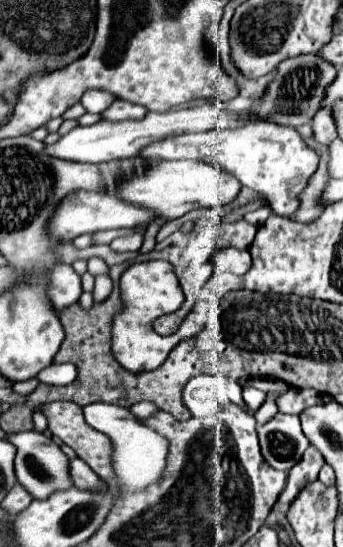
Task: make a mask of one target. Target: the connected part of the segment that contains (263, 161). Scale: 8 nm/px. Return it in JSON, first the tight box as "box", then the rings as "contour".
{"box":[141,123,319,209],"contour":[[[249,123],[237,129],[209,129],[203,133],[167,137],[165,141],[157,141],[155,145],[143,149],[141,157],[193,159],[221,165],[225,171],[235,175],[243,185],[263,195],[273,209],[285,205],[289,197],[297,199],[319,165],[319,155],[301,139],[297,129],[273,123]]]}

